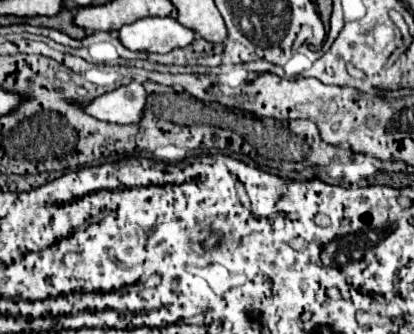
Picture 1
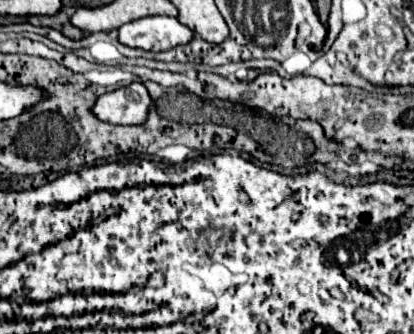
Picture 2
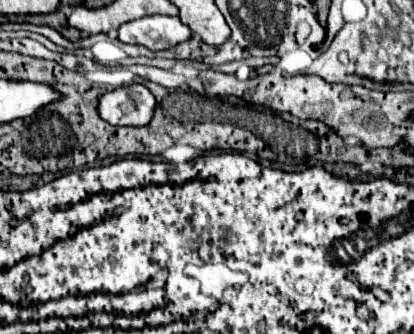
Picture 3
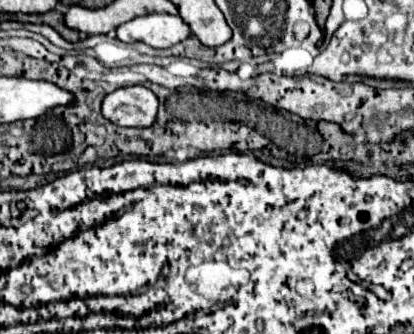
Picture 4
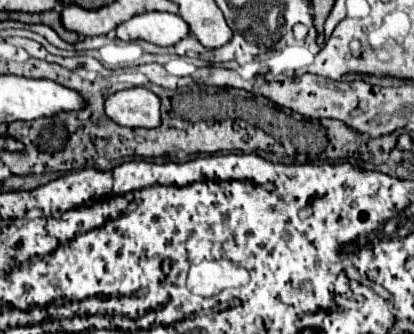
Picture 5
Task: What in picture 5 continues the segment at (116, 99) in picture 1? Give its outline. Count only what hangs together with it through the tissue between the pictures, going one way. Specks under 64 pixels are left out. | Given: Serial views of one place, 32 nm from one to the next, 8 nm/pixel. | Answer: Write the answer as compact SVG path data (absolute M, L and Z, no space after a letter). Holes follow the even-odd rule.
M126 88L114 92L104 102L104 112L110 120L130 128L160 126L160 100L146 88Z

